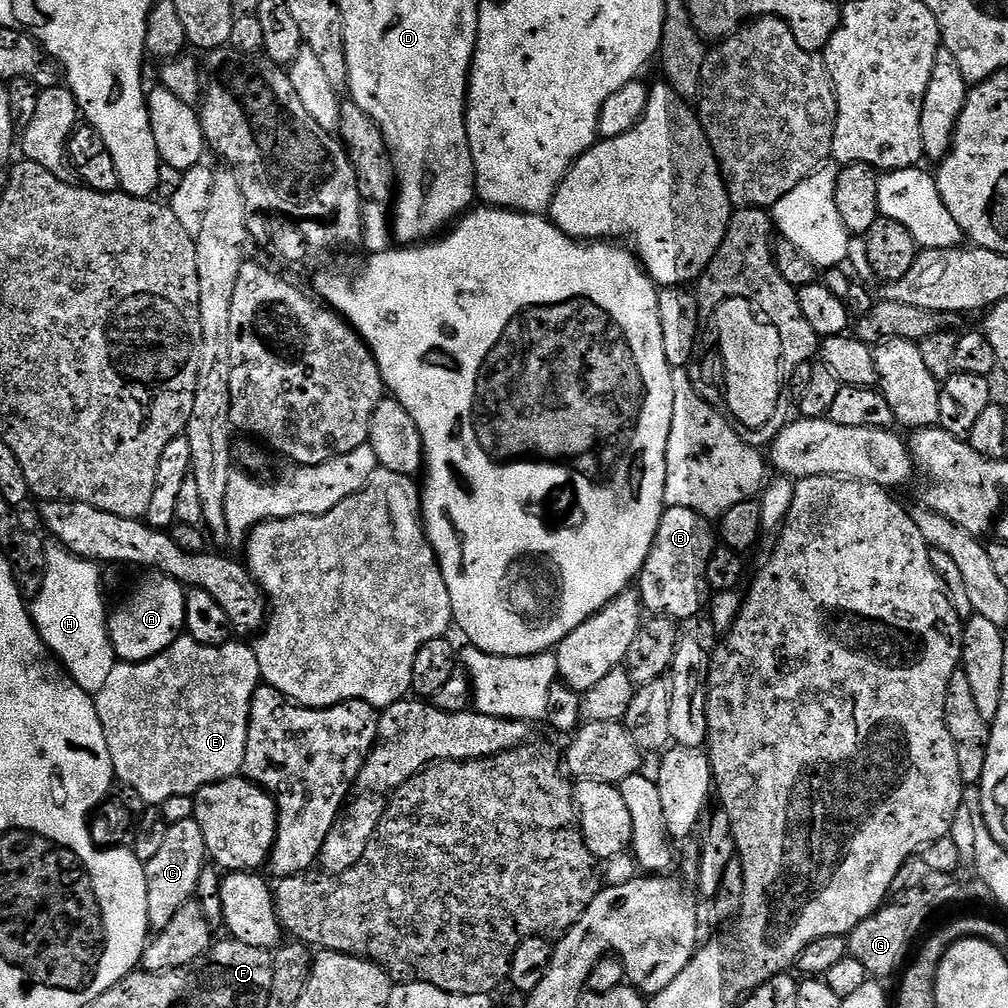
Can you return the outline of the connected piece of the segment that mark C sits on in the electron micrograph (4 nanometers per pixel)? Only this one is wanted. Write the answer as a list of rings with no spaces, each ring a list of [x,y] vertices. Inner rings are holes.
[[[196,819],[168,825],[168,833],[155,858],[144,869],[146,874],[146,914],[153,933],[166,930],[174,914],[195,897],[198,878],[206,867],[208,851]]]

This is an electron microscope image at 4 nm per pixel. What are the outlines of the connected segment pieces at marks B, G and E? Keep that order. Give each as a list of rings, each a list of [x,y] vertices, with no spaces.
[[[686,506],[665,507],[662,518],[658,522],[658,534],[654,534],[650,554],[638,577],[640,603],[652,616],[669,616],[677,622],[683,622],[691,616],[698,615],[703,608],[705,611],[710,600],[706,566],[710,562],[710,554],[717,546],[718,536],[714,531],[713,521],[709,517],[698,514],[694,510],[686,510]]]
[[[928,874],[925,877],[925,880],[910,885],[905,892],[897,891],[891,899],[880,905],[873,916],[863,920],[854,931],[848,933],[846,937],[848,955],[858,958],[858,962],[866,966],[869,977],[885,978],[884,976],[892,975],[895,977],[913,955],[914,945],[921,939],[920,931],[923,930],[924,923],[939,908],[944,908],[959,898],[960,884],[956,876]]]
[[[181,634],[164,651],[140,664],[117,662],[110,679],[94,699],[98,722],[106,734],[115,779],[133,788],[148,806],[158,806],[174,794],[195,797],[202,786],[228,780],[243,769],[250,706],[262,681],[258,658],[247,643],[206,646]]]

